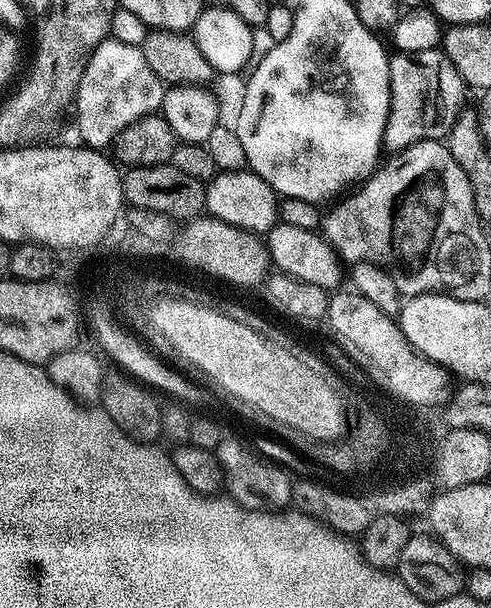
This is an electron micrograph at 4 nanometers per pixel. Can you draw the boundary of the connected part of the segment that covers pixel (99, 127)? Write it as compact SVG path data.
M113 38L103 40L94 47L83 76L81 99L74 101L74 111L76 136L85 147L109 149L109 144L111 147L132 122L153 116L162 107L162 79L152 74L152 66L144 62L141 47L136 45L125 45Z

